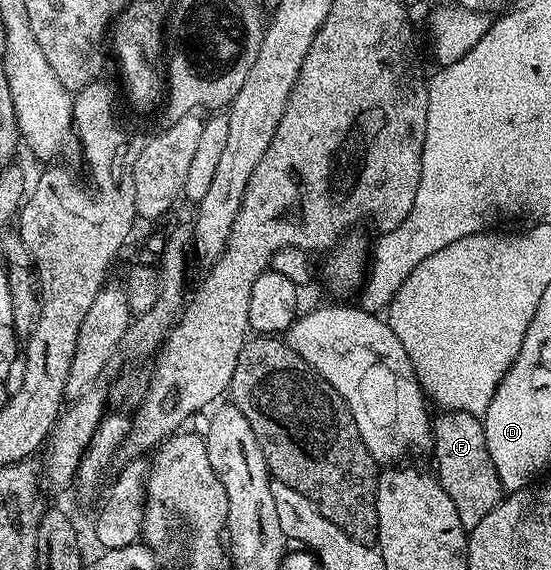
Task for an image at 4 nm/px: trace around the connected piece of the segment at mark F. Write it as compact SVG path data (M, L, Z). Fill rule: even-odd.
M448 410L439 415L433 419L432 453L438 464L436 477L444 492L452 496L456 516L460 516L460 524L469 532L502 501L504 491L489 456L483 419L463 410Z

